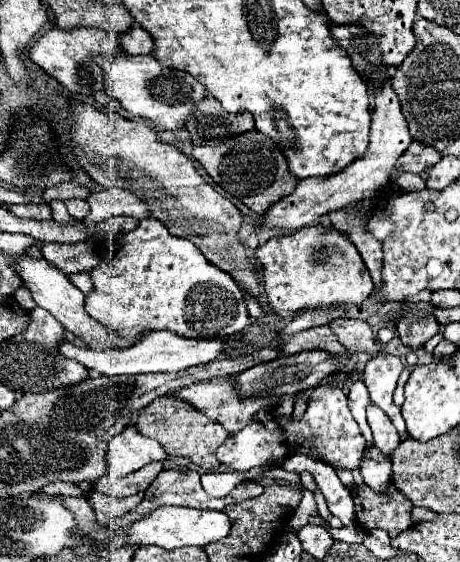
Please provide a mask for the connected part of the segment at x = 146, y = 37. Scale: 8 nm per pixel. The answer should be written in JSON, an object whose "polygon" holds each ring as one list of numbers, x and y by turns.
{"polygon":[[135,25,127,31,127,35,111,35,127,55,153,55,153,39,151,35]]}

